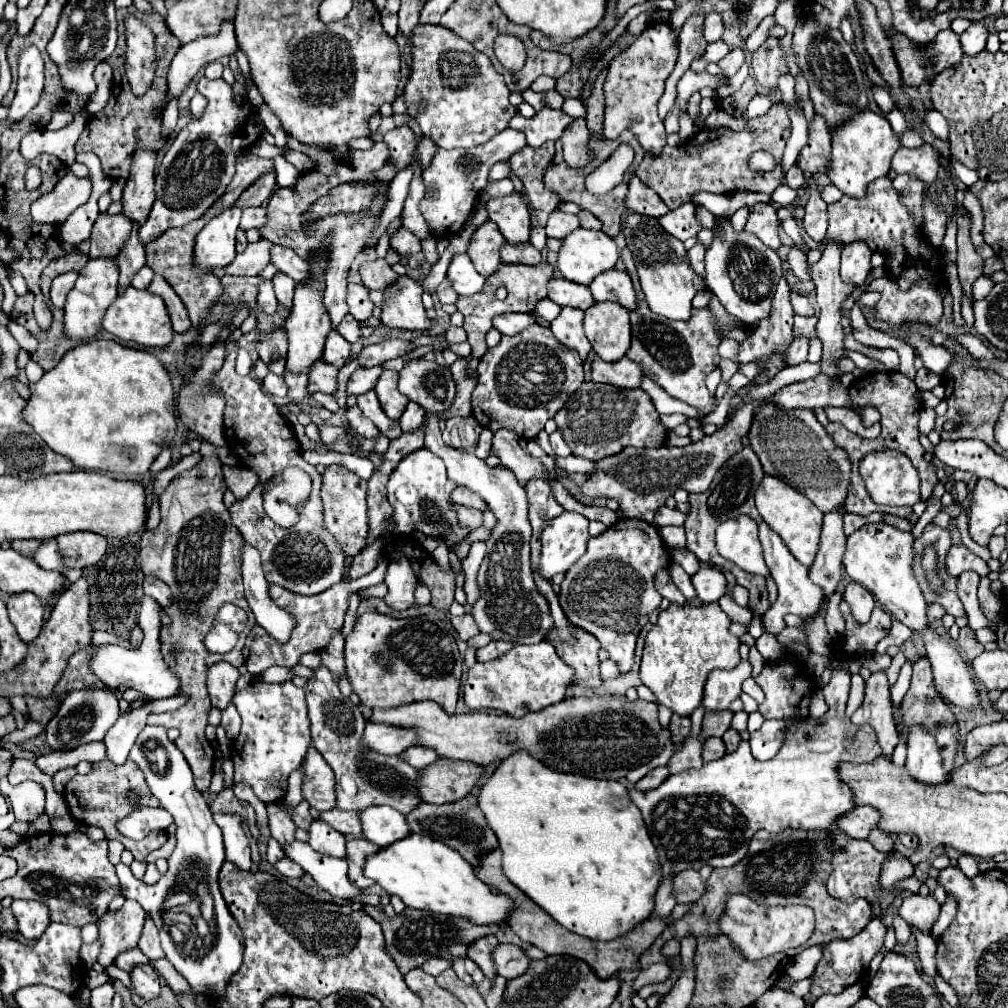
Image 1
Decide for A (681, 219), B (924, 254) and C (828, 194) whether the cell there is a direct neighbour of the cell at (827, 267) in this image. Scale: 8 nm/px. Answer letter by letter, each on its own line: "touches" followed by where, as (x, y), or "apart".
A: apart
B: touches (834, 239)
C: apart

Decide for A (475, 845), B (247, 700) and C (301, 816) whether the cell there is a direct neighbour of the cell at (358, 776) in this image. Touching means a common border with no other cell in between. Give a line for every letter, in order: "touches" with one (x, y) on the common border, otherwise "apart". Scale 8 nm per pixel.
A: touches (412, 809)
B: touches (307, 716)
C: apart

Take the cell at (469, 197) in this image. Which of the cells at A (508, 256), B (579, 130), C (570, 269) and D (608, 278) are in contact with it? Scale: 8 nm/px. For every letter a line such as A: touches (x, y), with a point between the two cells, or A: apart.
A: apart
B: apart
C: apart
D: apart

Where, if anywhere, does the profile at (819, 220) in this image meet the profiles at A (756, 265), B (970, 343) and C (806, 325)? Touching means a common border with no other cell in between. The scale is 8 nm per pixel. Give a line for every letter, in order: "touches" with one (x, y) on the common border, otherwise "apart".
A: apart
B: apart
C: apart

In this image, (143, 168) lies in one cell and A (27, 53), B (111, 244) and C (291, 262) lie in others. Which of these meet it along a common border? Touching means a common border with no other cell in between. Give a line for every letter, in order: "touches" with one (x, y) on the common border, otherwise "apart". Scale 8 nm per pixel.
A: apart
B: touches (126, 216)
C: apart

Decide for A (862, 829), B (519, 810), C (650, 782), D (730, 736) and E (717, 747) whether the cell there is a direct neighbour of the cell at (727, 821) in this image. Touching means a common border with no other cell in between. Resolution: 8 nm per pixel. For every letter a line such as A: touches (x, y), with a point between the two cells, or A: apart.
A: touches (842, 813)
B: touches (648, 834)
C: touches (650, 789)
D: touches (736, 748)
E: touches (715, 759)

